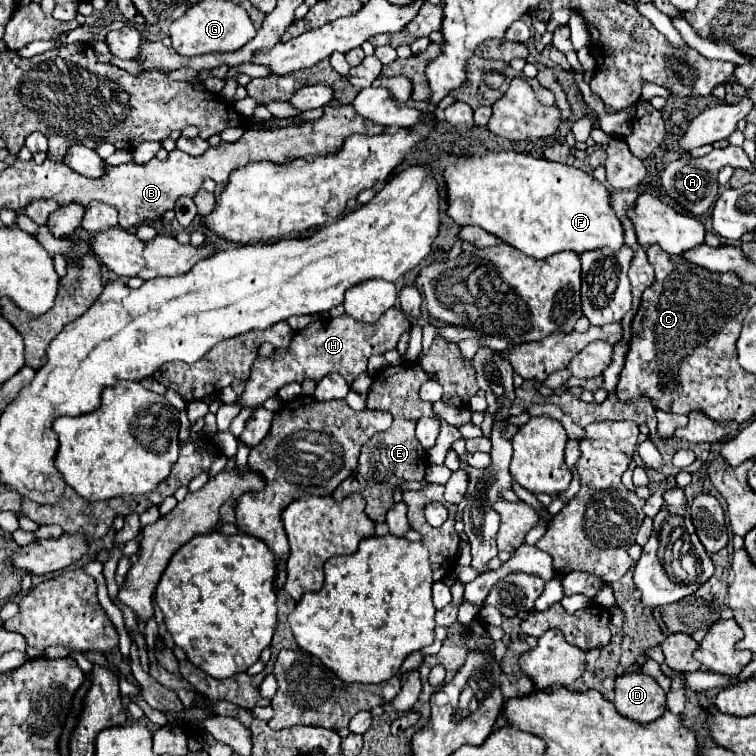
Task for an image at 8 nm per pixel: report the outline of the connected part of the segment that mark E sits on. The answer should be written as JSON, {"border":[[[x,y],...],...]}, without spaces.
{"border":[[[400,363],[396,367],[382,369],[374,375],[374,383],[368,391],[366,407],[368,409],[388,409],[388,411],[392,411],[392,417],[394,417],[394,423],[390,429],[370,437],[362,445],[362,453],[358,457],[358,467],[354,471],[354,479],[360,483],[360,495],[366,501],[366,515],[374,523],[384,523],[386,511],[390,509],[390,505],[394,505],[392,491],[384,483],[384,481],[388,481],[388,477],[394,477],[394,489],[400,485],[402,479],[406,479],[406,481],[422,481],[424,479],[428,461],[426,461],[426,451],[422,451],[420,441],[414,435],[414,427],[416,427],[416,421],[424,413],[432,411],[432,403],[422,401],[418,395],[422,383],[426,383],[432,377],[434,375],[426,373],[418,363]]]}

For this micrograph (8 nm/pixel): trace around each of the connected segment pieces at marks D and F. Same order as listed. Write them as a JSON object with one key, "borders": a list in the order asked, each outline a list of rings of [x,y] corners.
{"borders":[[[[624,673],[616,677],[614,707],[628,719],[652,723],[666,711],[666,693],[644,673]]],[[[500,151],[500,153],[458,157],[456,163],[448,165],[442,175],[446,183],[446,203],[448,203],[446,215],[456,225],[460,227],[476,225],[488,231],[490,235],[496,235],[504,243],[516,247],[528,257],[546,259],[566,249],[580,255],[588,249],[602,249],[602,247],[620,249],[620,245],[624,245],[622,223],[614,217],[608,199],[608,189],[602,183],[598,183],[592,175],[584,173],[582,169],[516,151]]]]}

